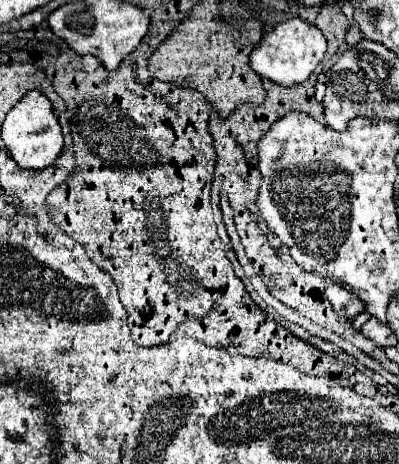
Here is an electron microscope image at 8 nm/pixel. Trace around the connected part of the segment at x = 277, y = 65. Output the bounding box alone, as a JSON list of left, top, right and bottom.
[250,17,326,87]

